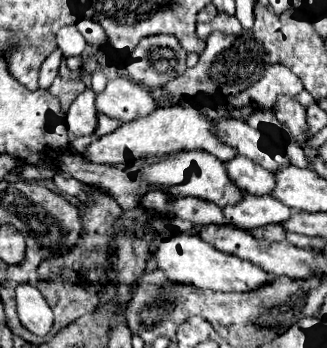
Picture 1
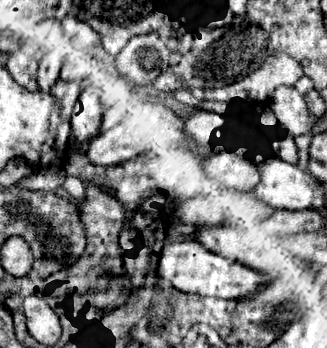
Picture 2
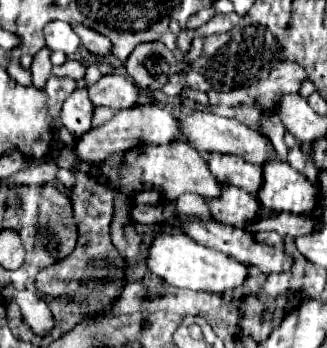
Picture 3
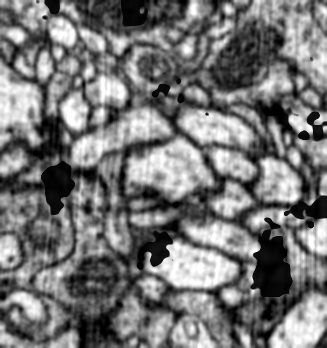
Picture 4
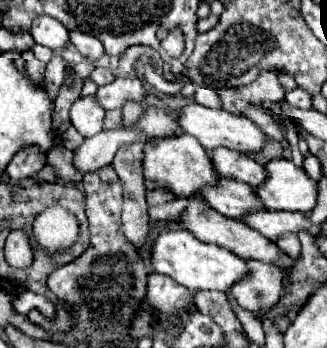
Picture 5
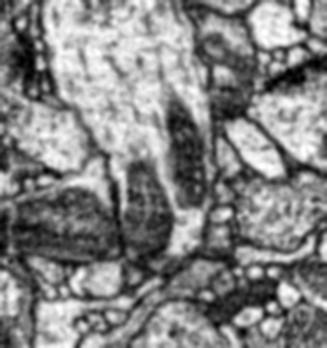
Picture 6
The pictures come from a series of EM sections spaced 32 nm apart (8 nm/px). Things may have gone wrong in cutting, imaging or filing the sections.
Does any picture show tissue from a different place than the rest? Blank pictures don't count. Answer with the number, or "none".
6

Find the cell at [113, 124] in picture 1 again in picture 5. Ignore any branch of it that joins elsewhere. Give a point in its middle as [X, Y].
[114, 119]

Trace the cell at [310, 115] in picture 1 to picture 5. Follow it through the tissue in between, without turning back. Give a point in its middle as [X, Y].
[299, 98]

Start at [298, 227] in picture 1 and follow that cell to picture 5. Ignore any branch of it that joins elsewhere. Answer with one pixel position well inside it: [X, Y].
[271, 224]

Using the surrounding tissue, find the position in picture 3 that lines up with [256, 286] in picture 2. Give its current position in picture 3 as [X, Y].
[249, 281]

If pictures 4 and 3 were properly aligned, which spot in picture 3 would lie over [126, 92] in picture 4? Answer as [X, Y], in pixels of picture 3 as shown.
[130, 92]

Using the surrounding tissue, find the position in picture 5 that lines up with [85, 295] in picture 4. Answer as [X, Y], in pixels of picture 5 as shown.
[99, 298]

